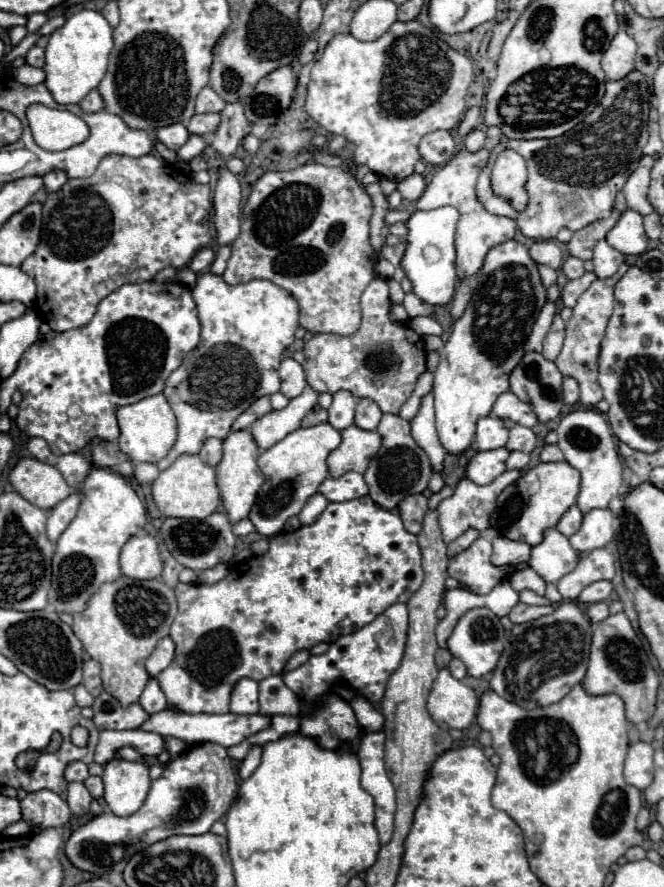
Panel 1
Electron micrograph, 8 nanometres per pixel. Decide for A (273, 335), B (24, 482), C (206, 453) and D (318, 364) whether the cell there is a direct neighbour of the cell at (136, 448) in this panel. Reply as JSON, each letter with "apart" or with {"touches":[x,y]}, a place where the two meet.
{"A":{"touches":[176,426]},"B":"apart","C":"apart","D":"apart"}

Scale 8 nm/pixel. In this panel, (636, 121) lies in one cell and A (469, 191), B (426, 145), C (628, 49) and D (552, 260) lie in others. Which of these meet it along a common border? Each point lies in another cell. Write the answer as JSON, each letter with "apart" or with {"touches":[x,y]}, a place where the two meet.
{"A":{"touches":[483,203]},"B":"apart","C":{"touches":[621,78]},"D":{"touches":[544,239]}}

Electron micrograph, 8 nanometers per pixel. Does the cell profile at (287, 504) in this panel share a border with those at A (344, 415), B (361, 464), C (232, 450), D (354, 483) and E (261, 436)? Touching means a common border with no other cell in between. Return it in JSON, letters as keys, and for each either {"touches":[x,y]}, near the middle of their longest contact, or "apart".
{"A":{"touches":[333,426]},"B":{"touches":[331,451]},"C":{"touches":[261,484]},"D":{"touches":[321,483]},"E":{"touches":[280,439]}}

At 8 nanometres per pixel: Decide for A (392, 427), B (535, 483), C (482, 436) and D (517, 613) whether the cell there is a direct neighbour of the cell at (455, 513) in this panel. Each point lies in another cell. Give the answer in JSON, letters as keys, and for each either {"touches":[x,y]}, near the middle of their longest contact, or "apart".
{"A":"apart","B":{"touches":[497,498]},"C":"apart","D":"apart"}

